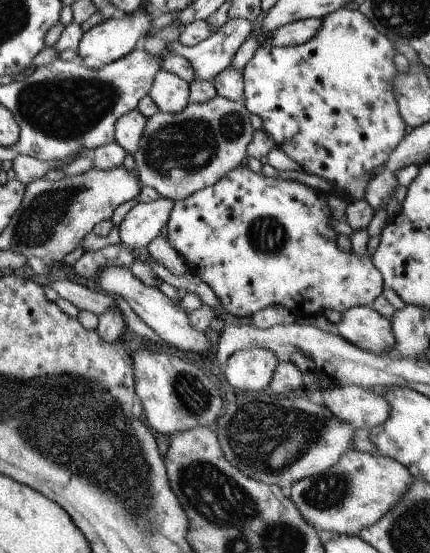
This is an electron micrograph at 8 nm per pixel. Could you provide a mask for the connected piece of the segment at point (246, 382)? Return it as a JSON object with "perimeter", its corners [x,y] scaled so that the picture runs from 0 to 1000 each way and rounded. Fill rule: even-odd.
{"perimeter":[[[581,629],[540,640],[514,669],[549,709],[614,709],[649,660],[630,633]]]}

